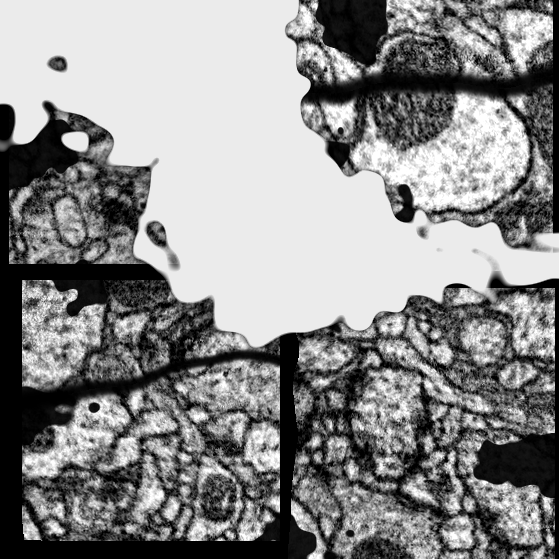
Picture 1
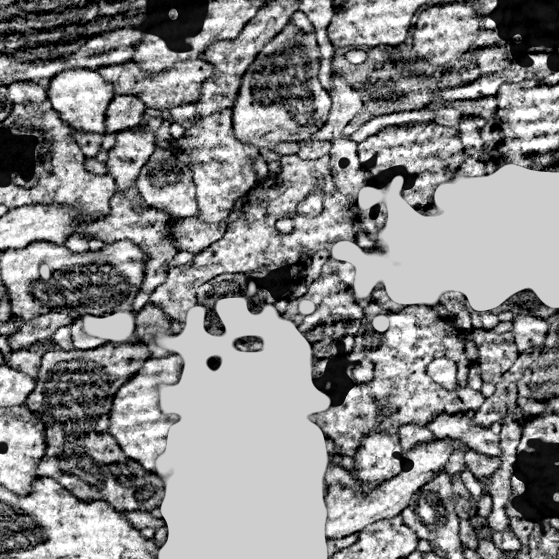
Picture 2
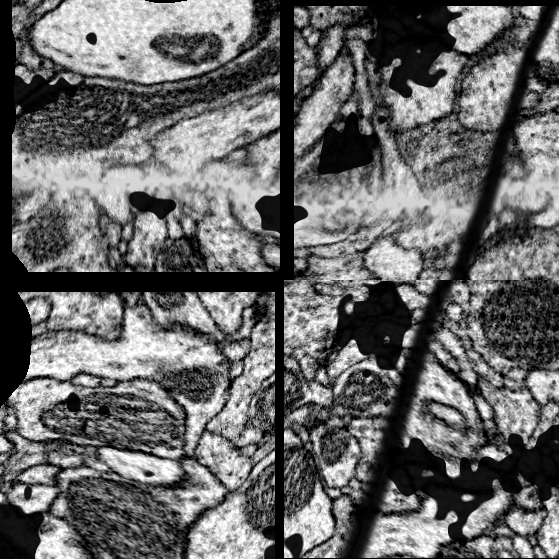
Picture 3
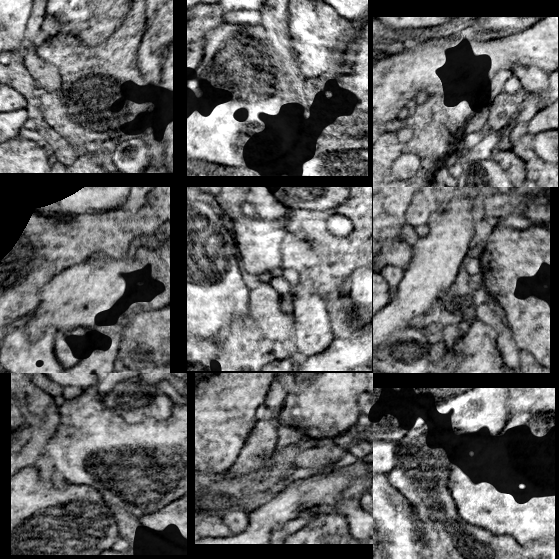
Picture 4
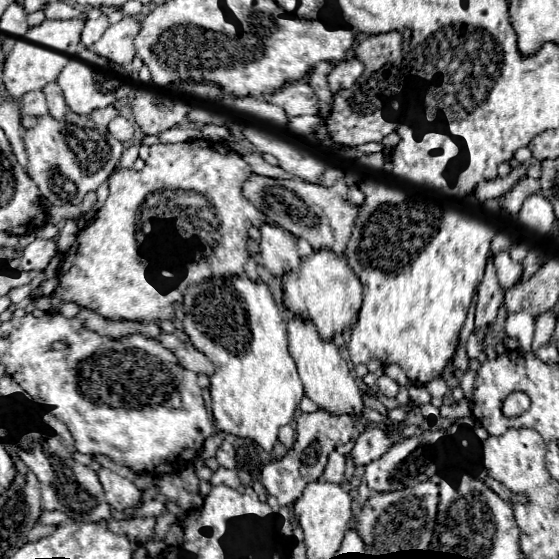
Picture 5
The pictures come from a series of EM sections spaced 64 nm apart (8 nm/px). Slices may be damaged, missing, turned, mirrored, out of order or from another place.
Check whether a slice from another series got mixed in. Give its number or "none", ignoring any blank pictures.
5

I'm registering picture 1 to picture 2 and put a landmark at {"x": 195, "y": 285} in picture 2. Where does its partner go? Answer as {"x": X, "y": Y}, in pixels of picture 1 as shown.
{"x": 456, "y": 50}

